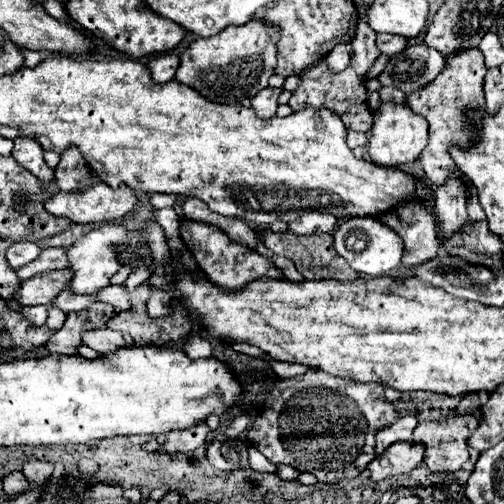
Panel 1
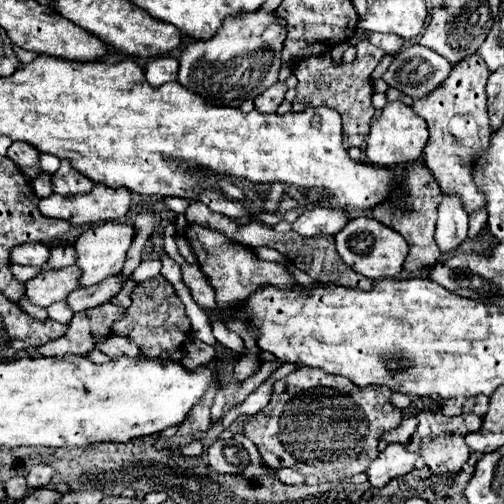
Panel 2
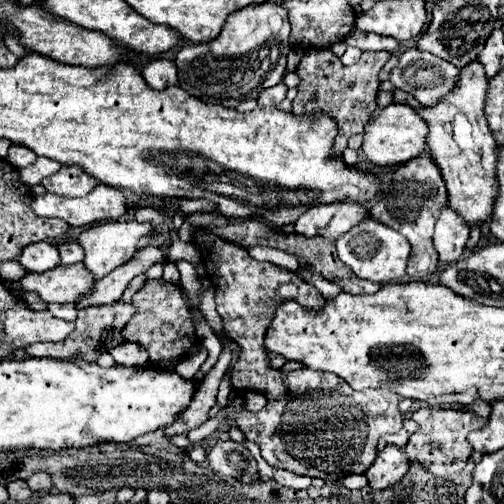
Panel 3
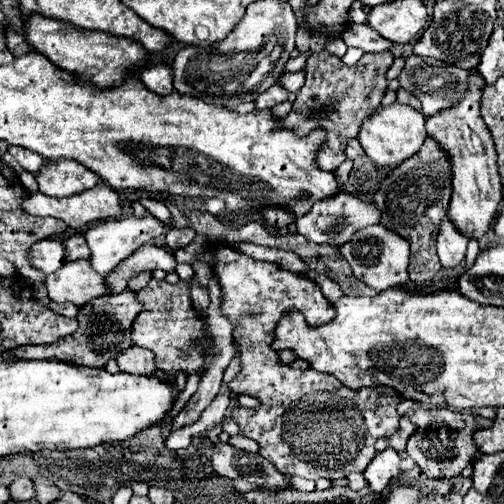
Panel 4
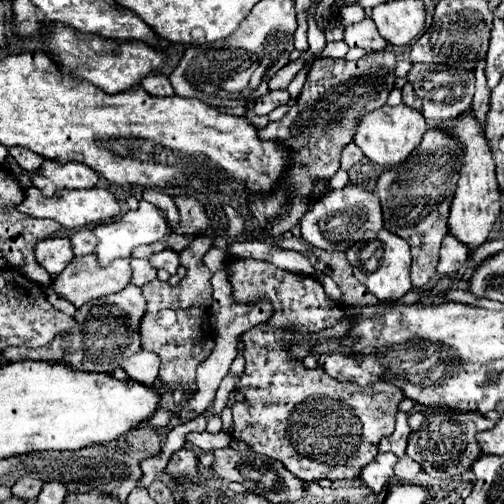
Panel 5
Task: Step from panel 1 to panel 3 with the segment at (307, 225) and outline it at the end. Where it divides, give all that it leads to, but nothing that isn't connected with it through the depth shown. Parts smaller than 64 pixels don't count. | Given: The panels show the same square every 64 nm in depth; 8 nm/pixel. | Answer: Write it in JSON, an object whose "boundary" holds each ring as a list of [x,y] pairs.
{"boundary":[[[336,202],[336,204],[318,204],[304,212],[294,228],[296,234],[302,236],[324,236],[328,240],[338,240],[342,234],[346,234],[352,226],[360,224],[362,220],[368,220],[370,212],[368,208],[356,204],[356,202]]]}

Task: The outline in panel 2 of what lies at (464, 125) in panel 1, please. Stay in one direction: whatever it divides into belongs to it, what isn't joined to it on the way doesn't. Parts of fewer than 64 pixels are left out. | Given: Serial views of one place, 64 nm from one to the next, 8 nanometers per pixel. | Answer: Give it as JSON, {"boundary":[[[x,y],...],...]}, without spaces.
{"boundary":[[[470,56],[454,66],[440,90],[424,100],[414,100],[414,112],[428,122],[430,140],[424,148],[424,164],[434,172],[444,194],[456,194],[468,214],[486,208],[486,198],[474,182],[474,162],[486,152],[492,136],[486,112],[486,80],[490,72],[480,56]]]}

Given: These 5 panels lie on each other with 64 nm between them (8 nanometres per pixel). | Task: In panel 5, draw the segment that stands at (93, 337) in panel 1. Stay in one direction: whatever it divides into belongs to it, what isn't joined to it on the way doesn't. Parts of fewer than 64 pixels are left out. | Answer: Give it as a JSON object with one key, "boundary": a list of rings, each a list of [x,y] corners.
{"boundary":[[[138,352],[132,358],[128,358],[122,364],[122,370],[138,384],[144,386],[154,386],[156,378],[158,378],[158,368],[160,368],[160,358],[152,352]]]}

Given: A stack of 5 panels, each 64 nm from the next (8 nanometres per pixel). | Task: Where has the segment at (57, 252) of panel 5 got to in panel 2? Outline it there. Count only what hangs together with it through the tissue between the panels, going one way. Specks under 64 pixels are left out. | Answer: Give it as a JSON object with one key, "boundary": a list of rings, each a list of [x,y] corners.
{"boundary":[[[30,242],[30,244],[20,244],[20,248],[14,248],[10,262],[24,266],[44,266],[48,258],[50,258],[50,246],[42,242]]]}

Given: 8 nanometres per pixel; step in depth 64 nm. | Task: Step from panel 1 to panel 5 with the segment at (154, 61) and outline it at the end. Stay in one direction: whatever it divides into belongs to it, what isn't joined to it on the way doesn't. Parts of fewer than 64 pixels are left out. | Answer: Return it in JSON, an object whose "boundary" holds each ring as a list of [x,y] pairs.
{"boundary":[[[164,74],[146,76],[140,86],[142,86],[150,96],[172,96],[172,94],[174,94],[174,88],[172,88],[170,80],[168,80]]]}

